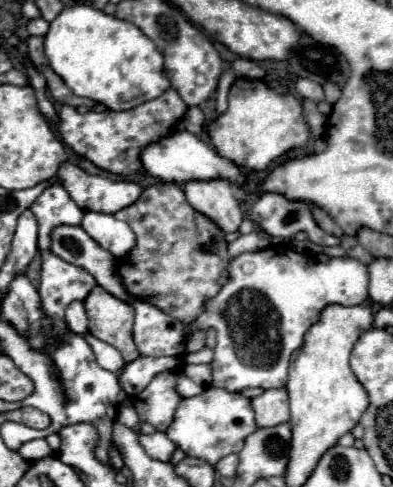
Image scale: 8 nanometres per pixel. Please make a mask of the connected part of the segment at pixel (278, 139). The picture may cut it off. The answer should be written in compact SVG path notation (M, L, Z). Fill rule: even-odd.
M237 78L229 92L229 108L207 124L211 144L219 156L237 164L247 176L251 172L267 170L277 158L295 148L305 148L311 130L303 118L301 102L293 96L273 92L263 80Z

